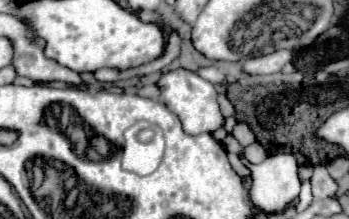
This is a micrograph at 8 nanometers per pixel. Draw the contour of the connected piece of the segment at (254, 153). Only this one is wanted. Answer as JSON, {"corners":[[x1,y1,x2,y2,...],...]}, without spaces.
{"corners":[[253,143,253,145,249,145,249,147,243,149,243,157,249,163,261,163,267,157,267,153,265,153,265,149,259,143]]}

